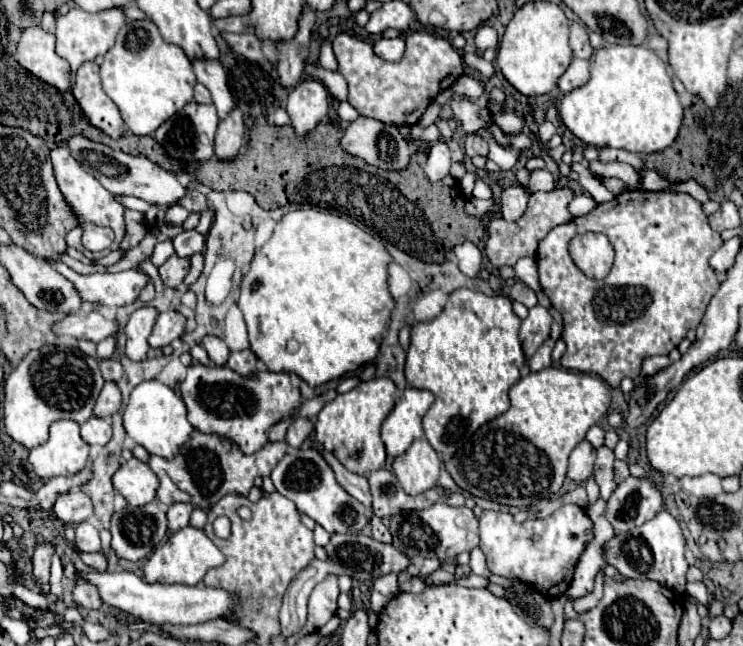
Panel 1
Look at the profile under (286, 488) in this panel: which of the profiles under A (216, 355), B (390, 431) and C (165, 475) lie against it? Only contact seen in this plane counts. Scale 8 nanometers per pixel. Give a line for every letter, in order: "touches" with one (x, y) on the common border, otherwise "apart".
A: apart
B: apart
C: touches (278, 462)

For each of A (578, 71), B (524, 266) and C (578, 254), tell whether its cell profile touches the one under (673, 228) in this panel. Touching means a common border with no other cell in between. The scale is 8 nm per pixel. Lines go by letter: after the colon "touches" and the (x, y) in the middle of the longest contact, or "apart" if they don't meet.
A: apart
B: touches (538, 273)
C: touches (579, 268)

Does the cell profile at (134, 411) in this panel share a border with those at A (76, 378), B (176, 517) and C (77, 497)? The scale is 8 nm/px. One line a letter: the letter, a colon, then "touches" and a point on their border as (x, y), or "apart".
A: apart
B: apart
C: apart

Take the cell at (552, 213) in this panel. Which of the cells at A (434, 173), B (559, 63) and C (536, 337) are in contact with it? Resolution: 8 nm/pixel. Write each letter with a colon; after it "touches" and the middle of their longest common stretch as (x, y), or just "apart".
A: apart
B: apart
C: apart

